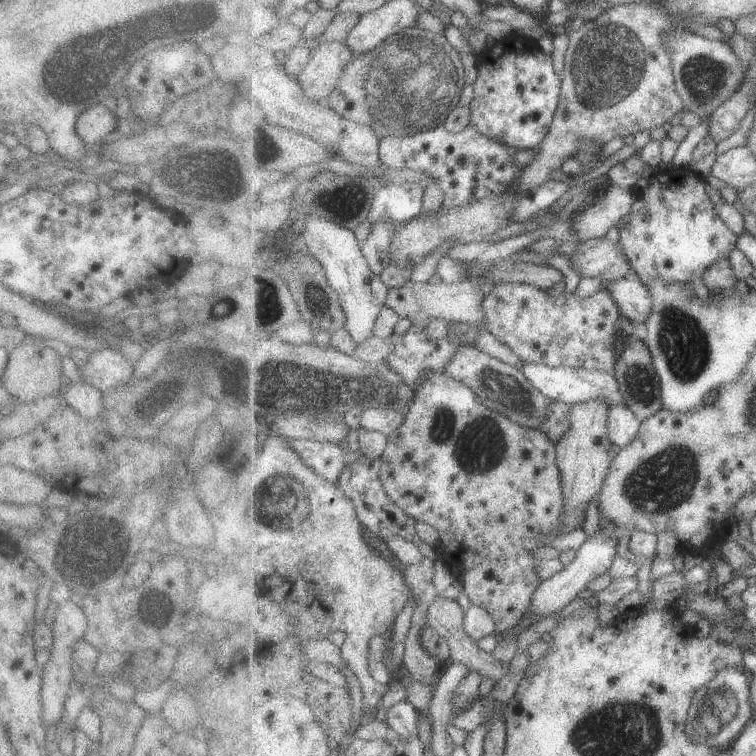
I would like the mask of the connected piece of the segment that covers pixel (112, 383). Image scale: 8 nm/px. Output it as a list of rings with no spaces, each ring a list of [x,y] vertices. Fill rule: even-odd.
[[[111,347],[98,350],[86,362],[88,364],[84,364],[80,372],[84,380],[96,386],[100,392],[108,392],[126,384],[128,380],[132,380],[134,374],[132,364]]]

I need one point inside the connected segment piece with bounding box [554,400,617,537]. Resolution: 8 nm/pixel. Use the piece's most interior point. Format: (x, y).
(585, 452)

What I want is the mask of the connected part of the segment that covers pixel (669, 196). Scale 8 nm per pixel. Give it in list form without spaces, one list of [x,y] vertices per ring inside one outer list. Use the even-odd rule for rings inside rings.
[[[689,166],[677,168],[676,170],[669,170],[669,171],[657,171],[652,179],[650,180],[650,186],[645,188],[643,192],[639,192],[637,194],[637,201],[632,208],[632,212],[625,216],[621,222],[621,238],[620,243],[622,244],[623,248],[626,250],[626,254],[628,254],[628,258],[630,258],[630,262],[634,264],[634,276],[637,276],[641,279],[644,284],[652,284],[654,280],[660,280],[660,278],[664,278],[664,280],[668,280],[670,284],[672,282],[683,282],[688,283],[694,277],[701,277],[703,276],[704,272],[710,268],[713,264],[716,264],[722,258],[731,258],[732,252],[734,250],[740,249],[738,246],[738,240],[740,240],[741,234],[735,234],[729,227],[728,224],[722,220],[722,216],[718,214],[718,210],[716,210],[716,204],[712,202],[712,198],[710,198],[710,194],[706,192],[706,180],[702,178],[696,171],[694,171]]]

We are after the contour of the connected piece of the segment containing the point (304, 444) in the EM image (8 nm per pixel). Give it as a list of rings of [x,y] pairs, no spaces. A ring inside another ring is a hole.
[[[290,439],[290,446],[310,468],[330,482],[338,484],[340,476],[348,468],[348,449],[343,444],[314,439]]]

